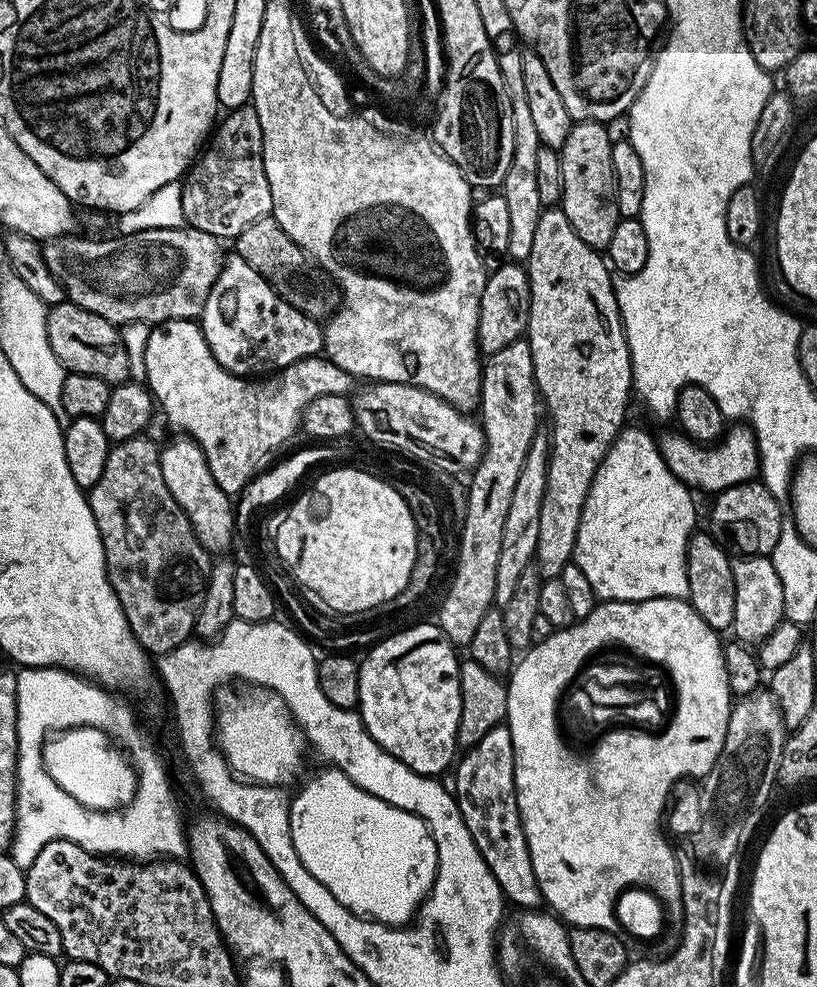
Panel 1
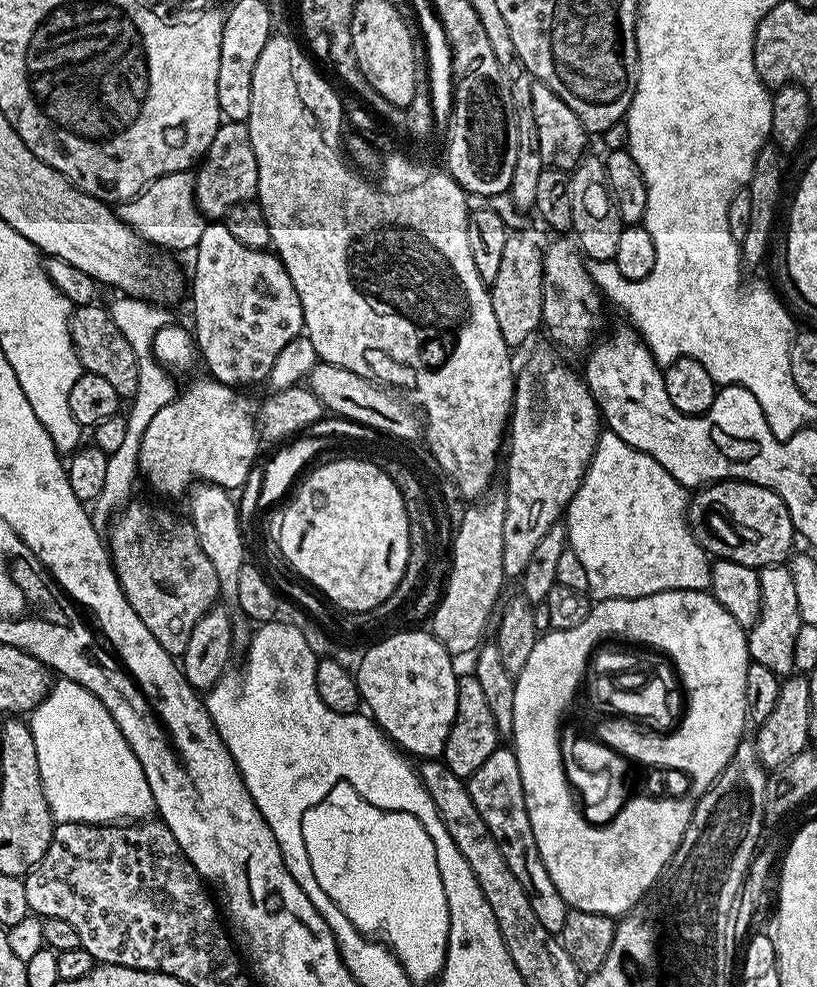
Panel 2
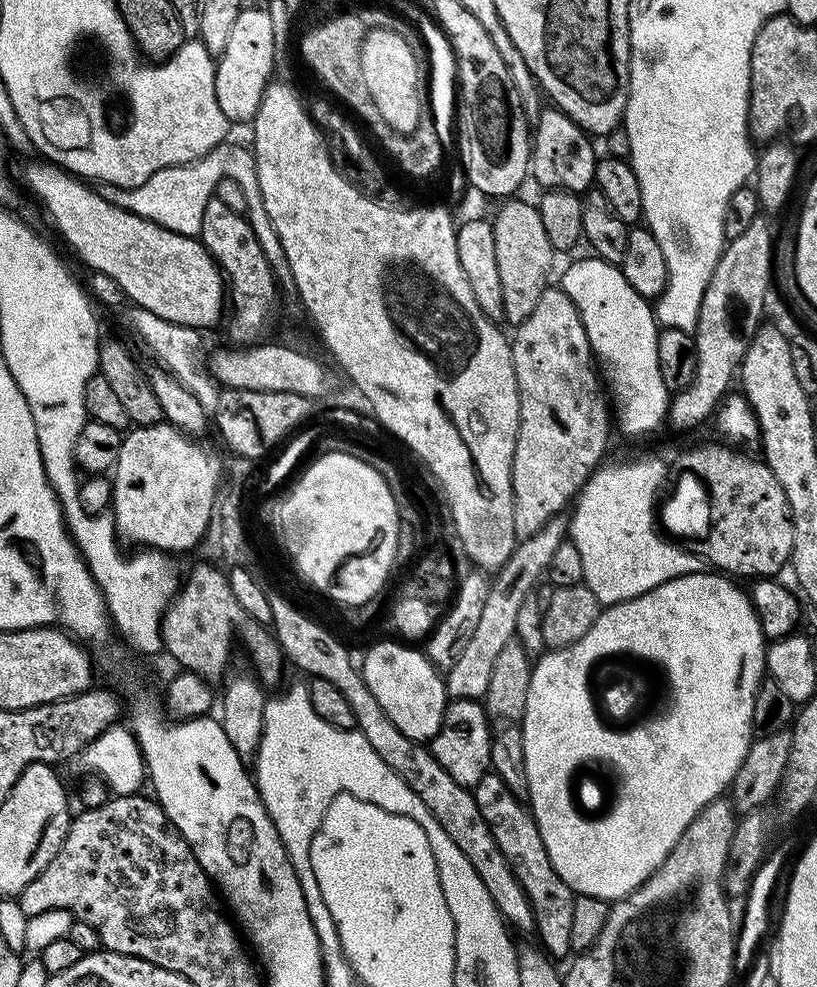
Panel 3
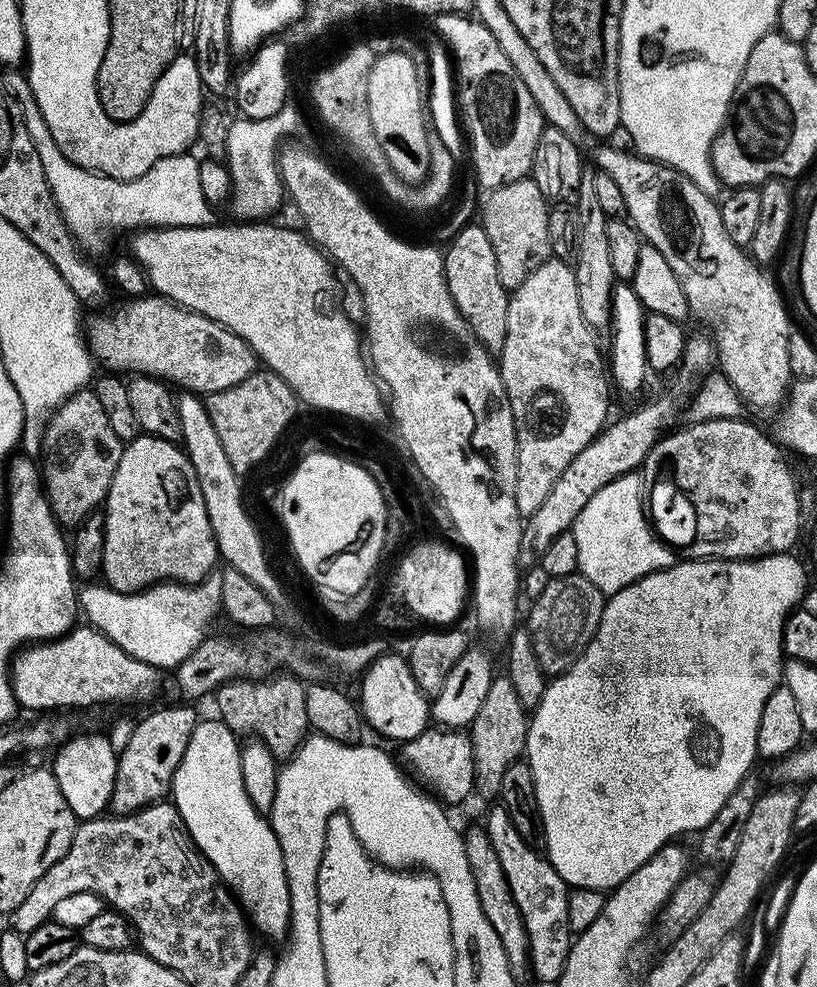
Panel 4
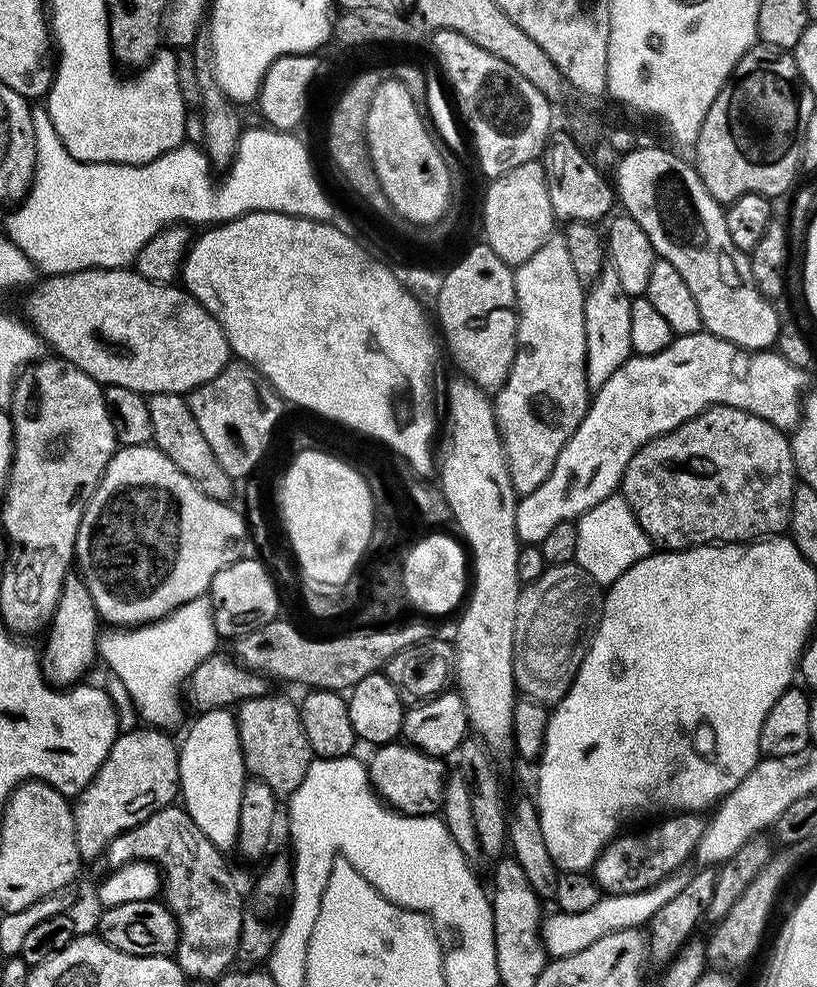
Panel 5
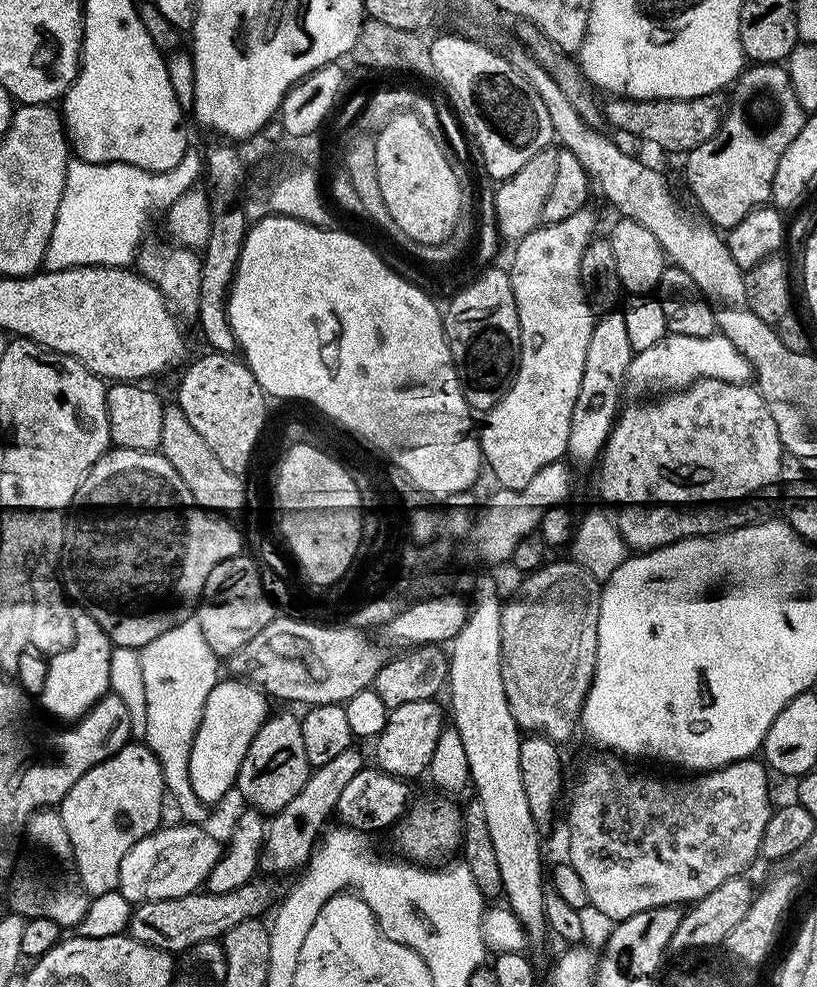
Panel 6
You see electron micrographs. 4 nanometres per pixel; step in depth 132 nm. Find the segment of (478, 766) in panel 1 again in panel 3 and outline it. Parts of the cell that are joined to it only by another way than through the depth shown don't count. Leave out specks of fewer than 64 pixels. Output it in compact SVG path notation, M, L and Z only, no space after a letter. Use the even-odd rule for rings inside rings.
M491 770L484 775L482 782L478 782L478 786L472 789L472 797L478 802L478 810L482 810L482 818L486 818L486 826L490 826L490 834L494 834L494 842L498 850L506 854L506 862L510 862L510 870L514 870L514 878L518 878L522 890L526 890L526 898L534 910L535 935L540 936L539 947L552 958L569 955L572 952L570 933L577 893L573 892L570 886L566 886L558 870L554 870L550 862L550 854L546 854L546 842L542 842L542 834L538 830L535 818L532 817L529 805L514 794L510 794L510 786L506 786L506 782L502 782L502 778L498 778L498 774Z

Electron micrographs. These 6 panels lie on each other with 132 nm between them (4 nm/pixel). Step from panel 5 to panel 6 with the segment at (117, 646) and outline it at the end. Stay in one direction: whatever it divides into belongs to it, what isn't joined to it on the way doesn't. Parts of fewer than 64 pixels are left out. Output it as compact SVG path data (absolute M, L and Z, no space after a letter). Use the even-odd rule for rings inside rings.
M185 618L166 630L166 634L158 634L154 642L139 649L139 654L142 682L146 685L146 734L142 737L143 743L162 766L164 787L171 803L173 800L180 811L179 819L203 825L210 808L200 801L198 794L194 794L194 786L190 786L190 750L194 734L198 734L198 726L202 722L206 698L210 698L210 690L214 690L221 675L221 661L214 650L210 650L202 635L202 626L195 618Z

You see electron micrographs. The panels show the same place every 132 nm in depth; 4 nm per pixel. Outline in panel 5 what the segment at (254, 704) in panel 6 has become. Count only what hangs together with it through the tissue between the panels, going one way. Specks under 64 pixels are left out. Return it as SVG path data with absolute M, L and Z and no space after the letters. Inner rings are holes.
M219 708L218 710L210 710L209 712L201 712L195 717L197 720L192 725L187 725L188 733L184 736L184 744L179 745L180 749L180 796L182 797L182 807L188 816L198 826L198 830L202 830L202 834L206 834L206 838L210 838L210 842L214 842L214 846L221 850L230 850L236 848L236 835L238 834L238 805L242 802L242 790L246 779L246 769L244 759L242 758L242 746L238 738L238 726L236 725L235 715L228 708Z

